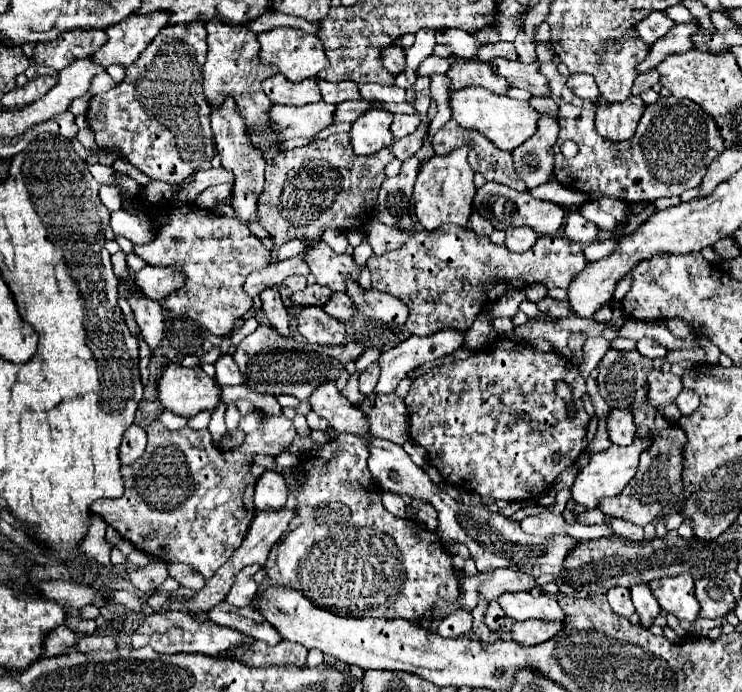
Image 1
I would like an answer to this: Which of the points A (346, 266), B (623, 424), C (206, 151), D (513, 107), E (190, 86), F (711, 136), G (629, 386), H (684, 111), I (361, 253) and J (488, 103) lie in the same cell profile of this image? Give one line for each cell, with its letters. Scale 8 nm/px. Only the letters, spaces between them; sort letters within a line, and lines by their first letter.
A
B
C E
D J
F H
G
I

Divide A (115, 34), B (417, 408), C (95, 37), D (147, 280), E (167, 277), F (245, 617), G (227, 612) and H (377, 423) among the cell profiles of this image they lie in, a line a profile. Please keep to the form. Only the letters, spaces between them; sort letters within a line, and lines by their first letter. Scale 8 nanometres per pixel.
A
B
C
D E
F G
H

